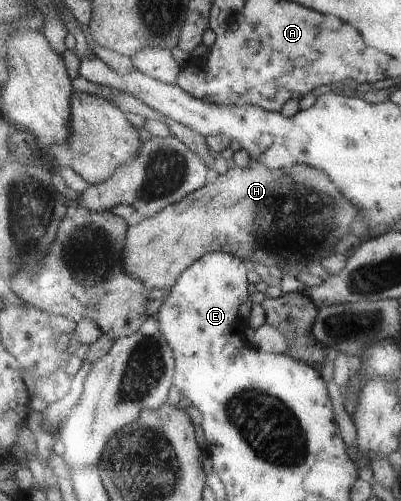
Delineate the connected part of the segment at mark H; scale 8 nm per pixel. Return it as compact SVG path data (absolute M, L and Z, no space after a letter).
M252 159L248 167L236 166L225 175L214 176L202 190L167 207L159 215L133 220L127 233L125 269L129 275L141 279L151 290L171 290L205 255L228 252L245 262L251 263L257 259L268 267L277 265L289 275L301 275L309 272L313 263L321 264L325 257L335 254L337 245L351 234L351 225L358 219L357 207L343 193L339 193L337 183L331 179L331 175L327 175L327 171L301 165L287 169L269 169L263 161Z

